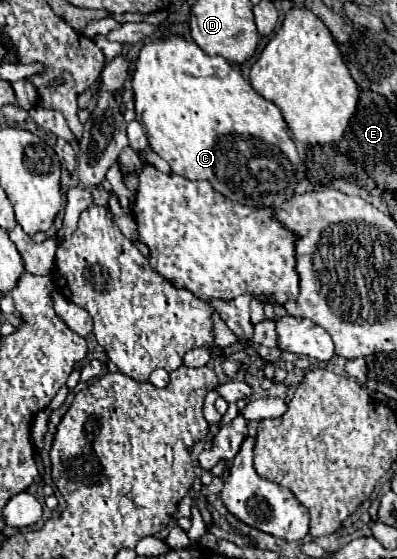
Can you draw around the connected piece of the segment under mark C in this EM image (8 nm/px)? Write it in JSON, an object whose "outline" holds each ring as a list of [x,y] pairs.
{"outline":[[[181,36],[145,42],[135,74],[135,112],[147,132],[151,150],[167,160],[175,174],[187,180],[207,180],[217,192],[247,206],[279,206],[305,180],[305,164],[287,134],[281,110],[253,90],[253,86],[221,56],[207,56],[195,42]]]}

